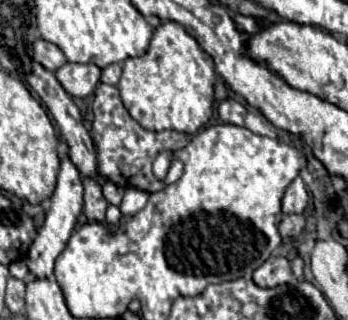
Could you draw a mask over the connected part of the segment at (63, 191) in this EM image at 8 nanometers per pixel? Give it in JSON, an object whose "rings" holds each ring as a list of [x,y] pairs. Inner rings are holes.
{"rings":[[[62,159],[62,169],[58,175],[58,185],[56,191],[50,199],[50,209],[46,213],[46,221],[38,231],[38,237],[34,239],[28,257],[26,257],[26,265],[30,269],[30,273],[34,273],[38,279],[42,279],[46,273],[54,273],[54,263],[56,257],[66,249],[68,245],[68,237],[74,231],[76,219],[82,211],[82,183],[80,183],[80,173],[78,169],[72,165],[70,159]]]}

